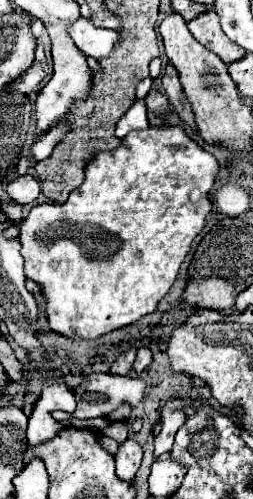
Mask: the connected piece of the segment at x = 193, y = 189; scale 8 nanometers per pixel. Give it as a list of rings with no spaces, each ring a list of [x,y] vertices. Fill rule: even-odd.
[[[150,126],[148,130],[128,134],[114,150],[96,152],[84,168],[84,184],[70,194],[66,204],[34,206],[28,218],[20,222],[18,238],[26,262],[26,278],[34,280],[46,298],[50,330],[66,338],[96,340],[156,312],[158,302],[172,288],[192,240],[200,234],[206,214],[212,210],[208,194],[216,174],[216,158],[190,140],[180,126]],[[62,222],[90,226],[90,240],[88,232],[62,232]],[[94,232],[100,232],[96,248]]]

